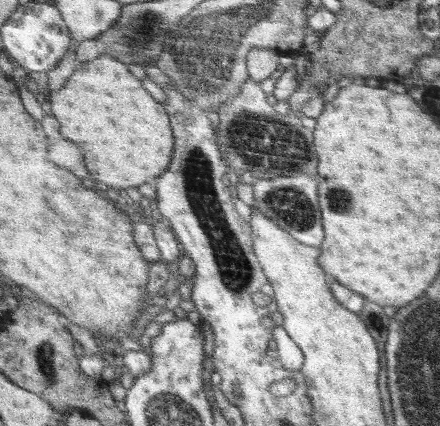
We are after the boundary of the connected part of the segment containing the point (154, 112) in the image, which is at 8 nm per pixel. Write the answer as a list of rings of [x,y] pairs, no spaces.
[[[101,55],[81,64],[65,87],[47,96],[63,123],[63,135],[85,149],[91,175],[111,189],[143,185],[167,169],[173,155],[167,112],[114,56]]]

